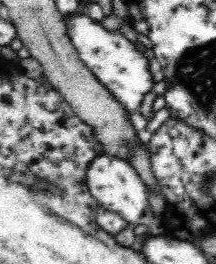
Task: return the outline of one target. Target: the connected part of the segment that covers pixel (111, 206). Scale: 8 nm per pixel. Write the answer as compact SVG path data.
M109 153L95 157L88 165L86 182L90 194L99 201L99 205L119 214L129 225L143 224L148 227L148 235L161 233L160 218L153 215L147 202L147 187L139 172L125 159L111 156Z

